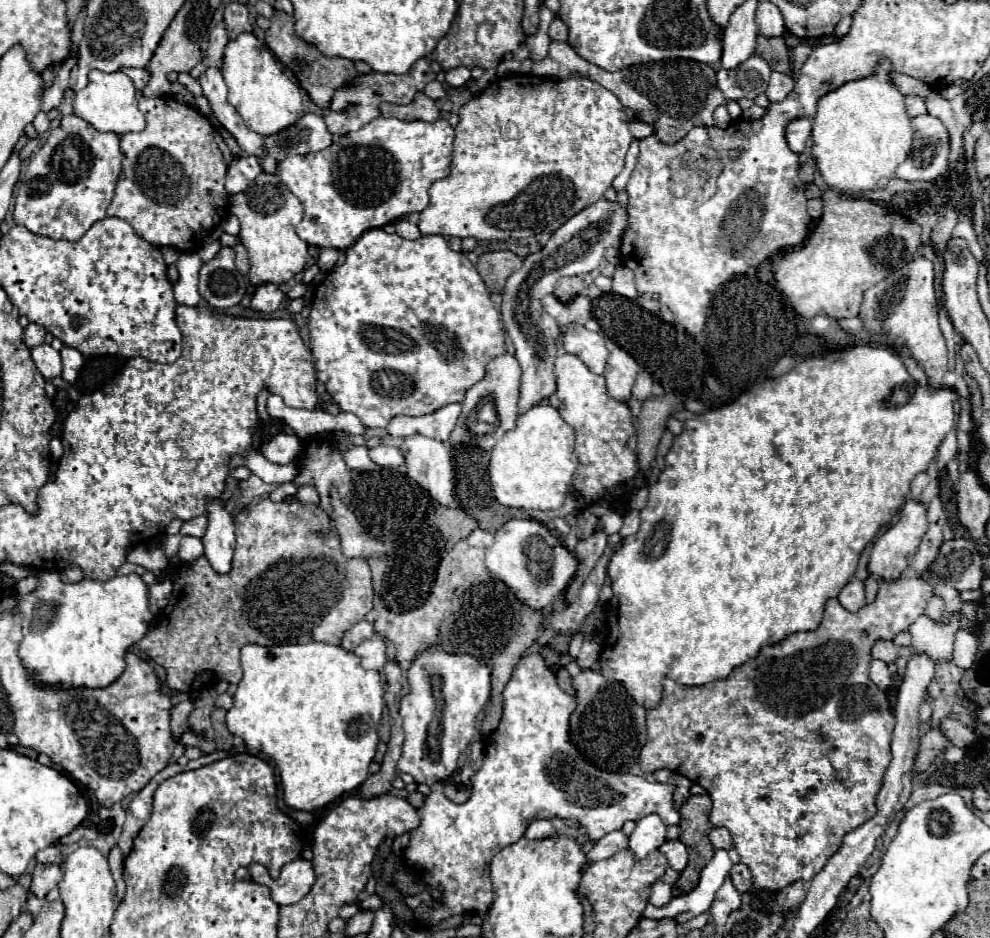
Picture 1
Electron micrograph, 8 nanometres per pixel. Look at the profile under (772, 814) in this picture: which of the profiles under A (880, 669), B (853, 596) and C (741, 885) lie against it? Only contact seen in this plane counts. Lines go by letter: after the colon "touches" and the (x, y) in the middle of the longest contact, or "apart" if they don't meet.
A: touches (872, 681)
B: touches (849, 610)
C: touches (749, 871)

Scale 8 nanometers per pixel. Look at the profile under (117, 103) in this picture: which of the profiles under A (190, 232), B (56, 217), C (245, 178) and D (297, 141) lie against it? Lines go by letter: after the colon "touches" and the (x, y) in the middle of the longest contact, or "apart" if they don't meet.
A: touches (142, 114)
B: touches (94, 127)
C: apart
D: apart

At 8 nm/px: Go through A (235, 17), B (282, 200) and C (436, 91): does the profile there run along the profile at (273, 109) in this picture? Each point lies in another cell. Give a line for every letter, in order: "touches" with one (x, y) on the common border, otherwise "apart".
A: touches (241, 34)
B: apart
C: apart

